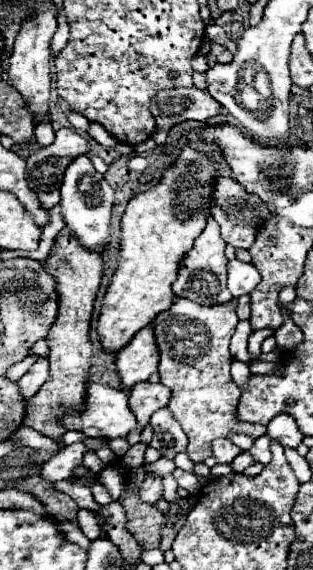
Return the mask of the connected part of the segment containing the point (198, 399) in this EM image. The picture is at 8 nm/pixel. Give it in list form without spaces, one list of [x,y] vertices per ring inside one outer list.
[[[176,299],[176,303],[156,315],[150,325],[160,349],[160,381],[172,389],[168,409],[188,435],[186,453],[194,463],[202,463],[212,455],[210,443],[218,437],[243,433],[258,438],[266,433],[263,425],[234,420],[234,411],[242,395],[230,377],[232,355],[228,351],[230,337],[238,325],[236,299],[220,307],[200,307],[188,299]]]

